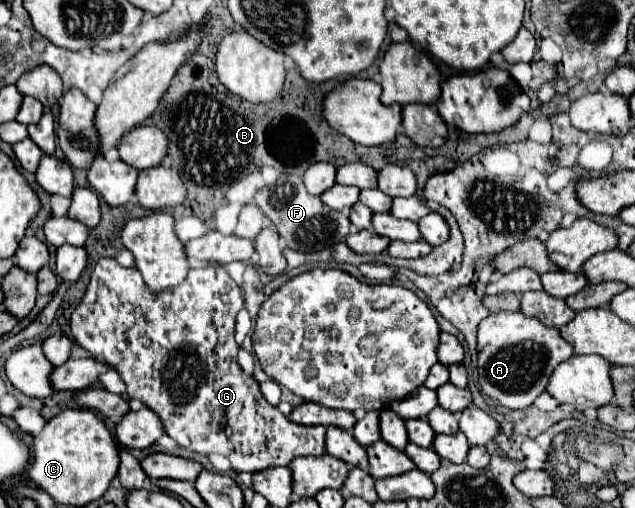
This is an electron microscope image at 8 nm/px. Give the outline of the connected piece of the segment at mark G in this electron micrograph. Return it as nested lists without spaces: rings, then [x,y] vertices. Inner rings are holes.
[[[100,258],[82,302],[70,316],[70,330],[72,338],[90,356],[100,358],[120,374],[128,398],[140,400],[158,414],[164,432],[182,448],[204,456],[222,454],[236,472],[260,472],[272,466],[288,466],[296,456],[324,454],[326,428],[292,424],[276,406],[266,402],[258,382],[238,366],[236,354],[240,346],[234,340],[234,324],[242,306],[240,286],[220,264],[192,268],[182,284],[154,294],[136,268],[122,268],[112,258]]]

